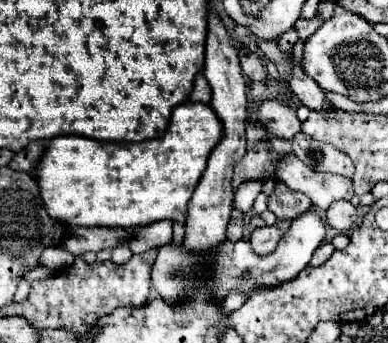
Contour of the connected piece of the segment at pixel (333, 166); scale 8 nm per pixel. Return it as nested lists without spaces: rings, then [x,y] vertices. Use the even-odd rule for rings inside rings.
[[[299,132],[293,140],[291,140],[293,152],[305,162],[309,164],[309,168],[317,170],[317,172],[331,172],[331,174],[341,174],[351,178],[355,168],[353,162],[347,154],[343,154],[341,150],[313,140],[311,136],[305,136],[303,132]]]

